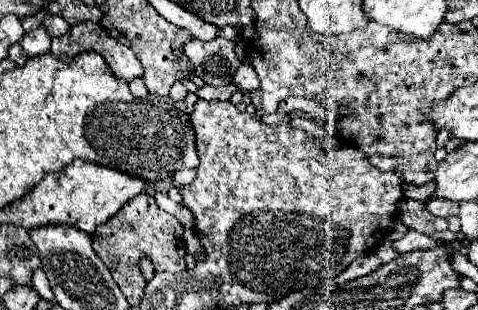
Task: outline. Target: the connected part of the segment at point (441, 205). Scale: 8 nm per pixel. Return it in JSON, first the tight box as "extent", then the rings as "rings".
{"extent":[426,199,458,217],"rings":[[[428,199],[426,205],[428,205],[428,211],[438,217],[448,217],[458,213],[458,203],[452,203],[450,199]]]}

